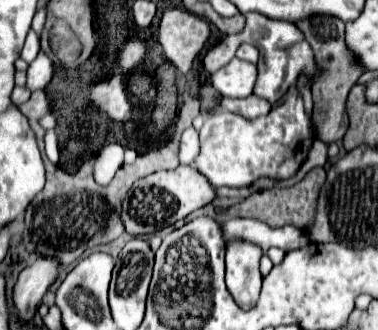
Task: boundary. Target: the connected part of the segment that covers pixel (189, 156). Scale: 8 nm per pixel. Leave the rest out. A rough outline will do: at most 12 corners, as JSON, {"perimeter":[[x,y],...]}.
{"perimeter":[[186,129],[180,143],[180,163],[198,157],[198,131]]}

